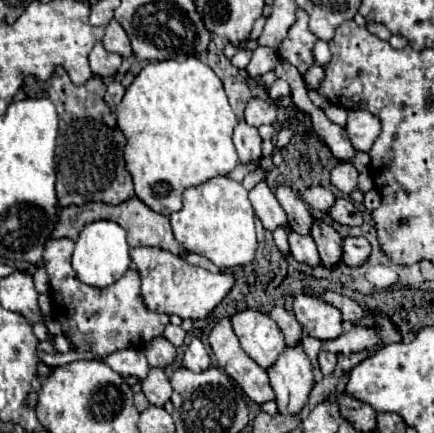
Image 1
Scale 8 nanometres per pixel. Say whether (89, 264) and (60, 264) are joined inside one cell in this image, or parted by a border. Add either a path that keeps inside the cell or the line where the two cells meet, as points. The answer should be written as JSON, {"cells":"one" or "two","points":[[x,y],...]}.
{"cells":"two","points":[[75,241],[71,263],[78,278],[84,284],[88,284],[88,286],[104,288]]}

